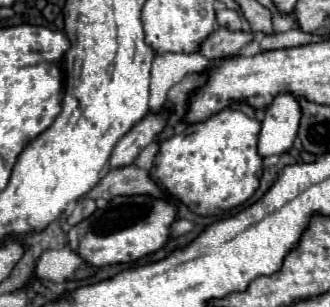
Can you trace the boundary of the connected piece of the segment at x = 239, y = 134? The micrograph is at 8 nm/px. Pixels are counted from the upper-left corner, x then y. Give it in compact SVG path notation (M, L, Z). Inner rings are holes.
M234 103L220 113L212 115L210 119L202 123L194 123L190 131L182 135L174 135L160 143L160 151L154 159L152 167L152 179L164 187L170 195L178 197L182 203L188 205L188 209L196 215L214 215L216 211L230 211L238 205L242 205L246 199L254 195L258 189L260 177L262 177L262 157L258 153L258 133L260 133L260 121L256 119L256 109L246 103Z

